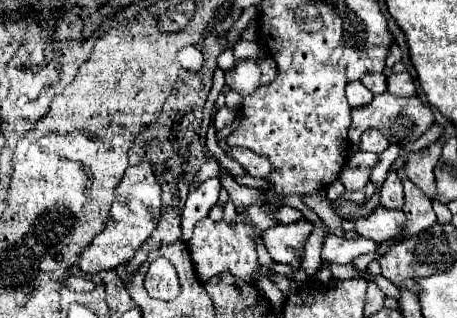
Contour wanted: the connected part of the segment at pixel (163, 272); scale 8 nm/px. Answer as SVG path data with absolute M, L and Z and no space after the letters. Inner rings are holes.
M159 258L151 262L147 274L145 274L145 290L149 296L159 298L159 300L173 300L179 296L181 286L179 286L179 276L177 270L171 262L161 264Z

